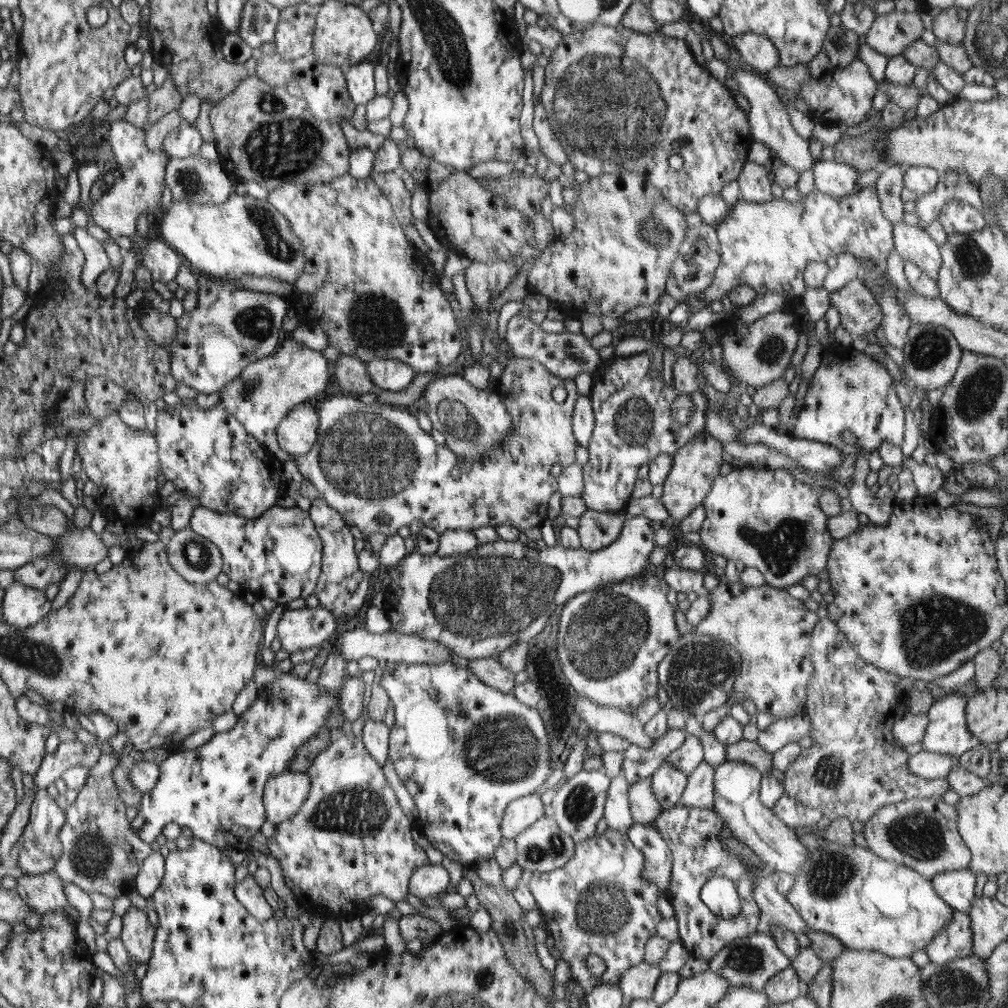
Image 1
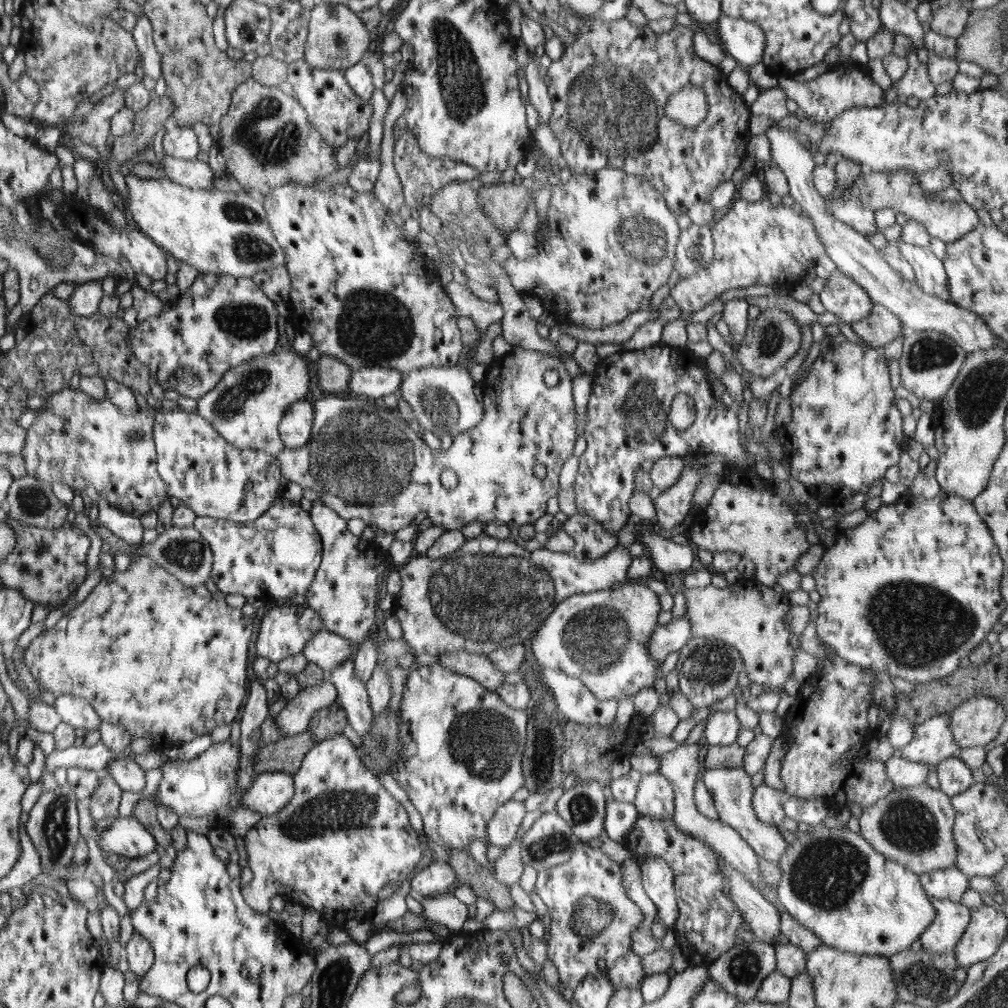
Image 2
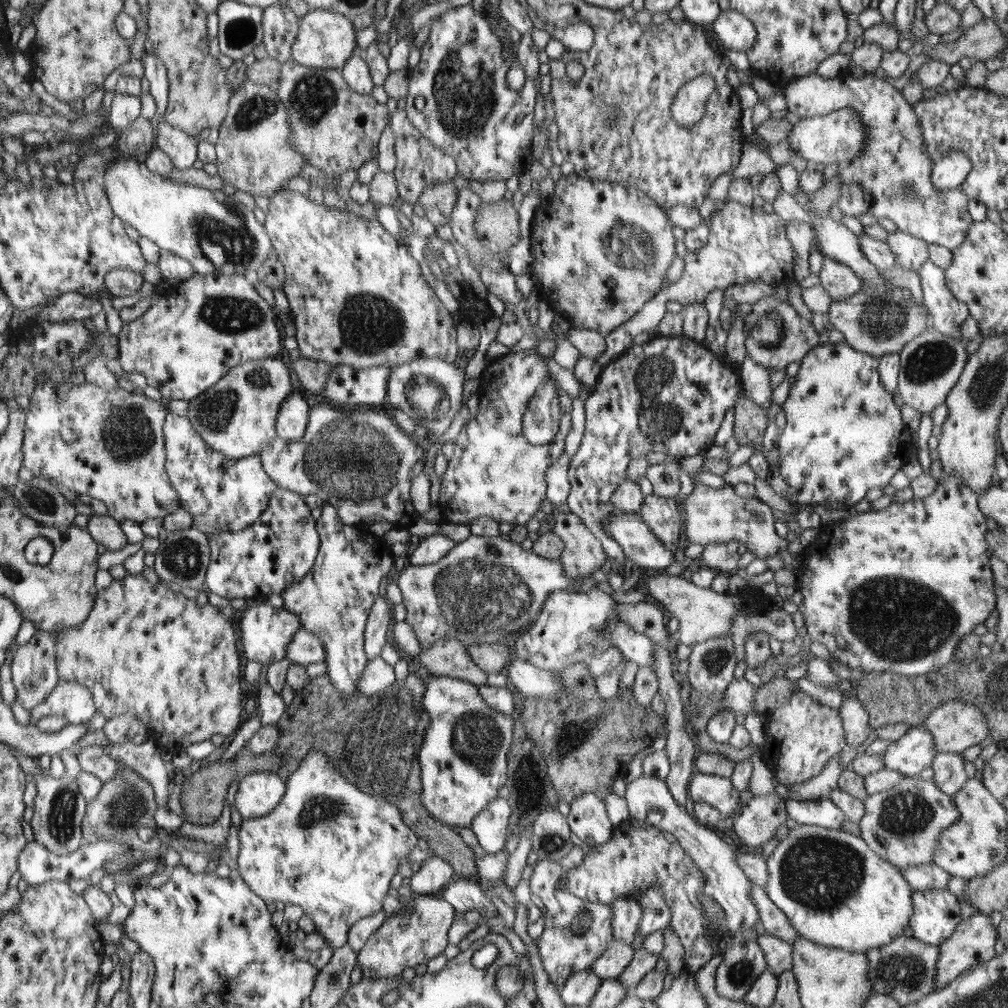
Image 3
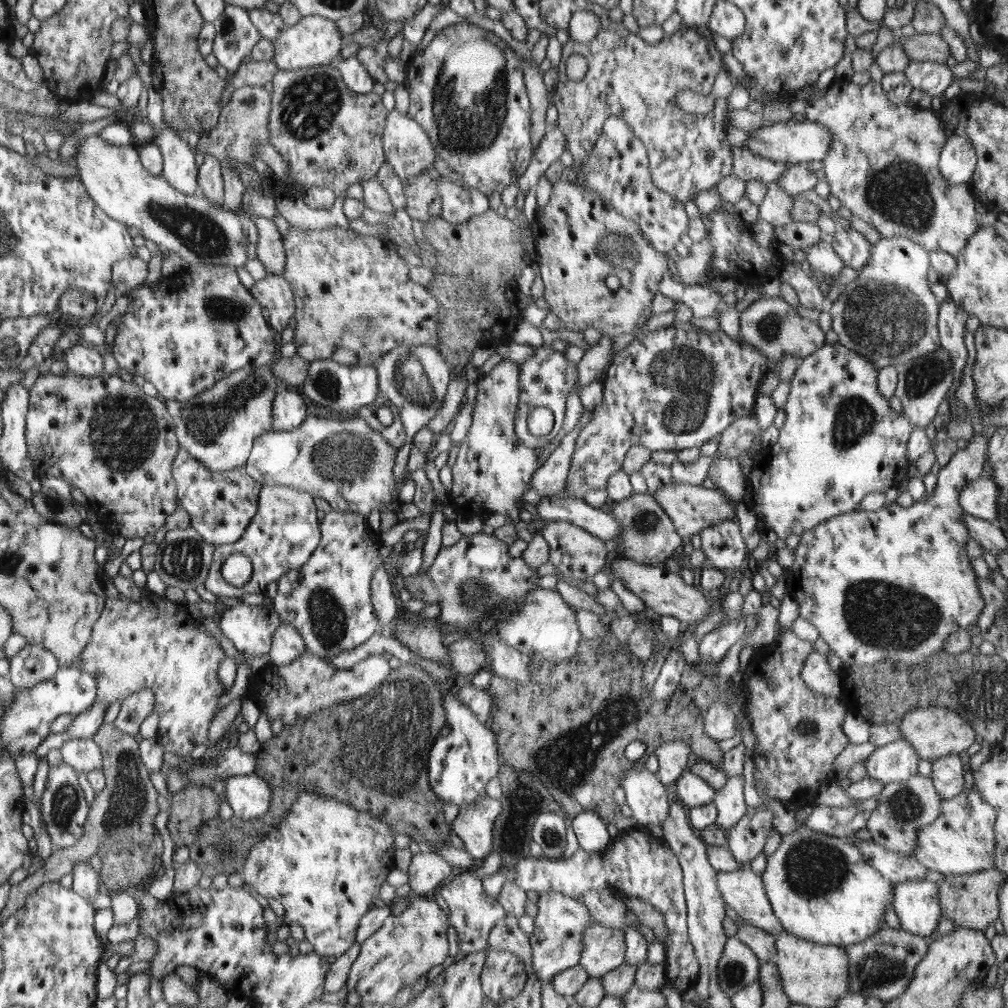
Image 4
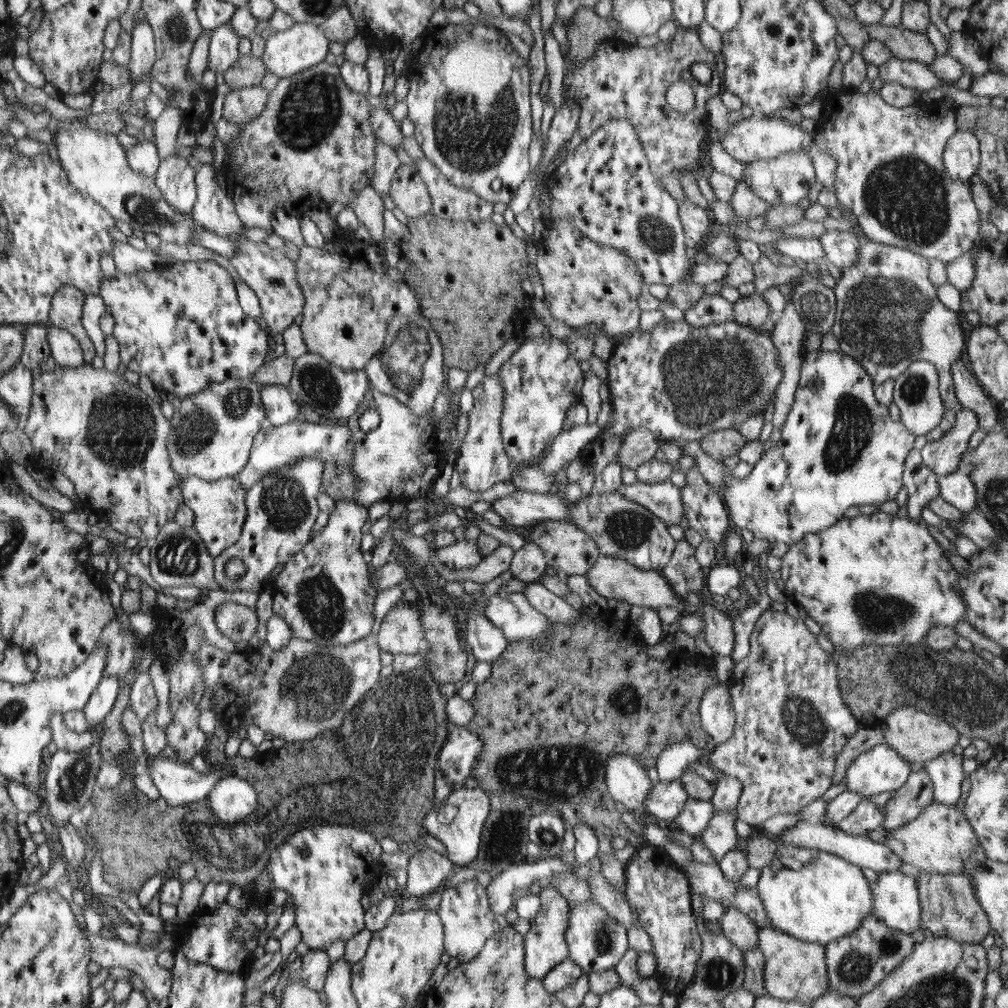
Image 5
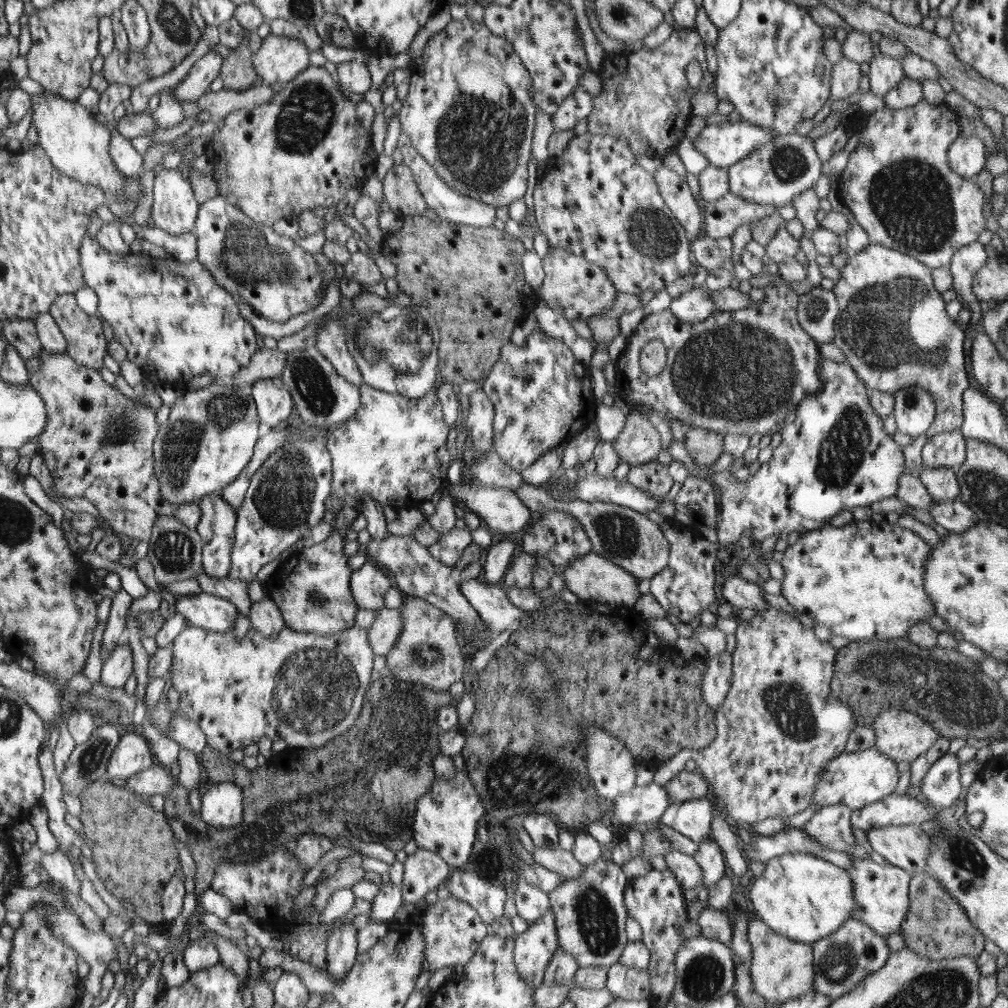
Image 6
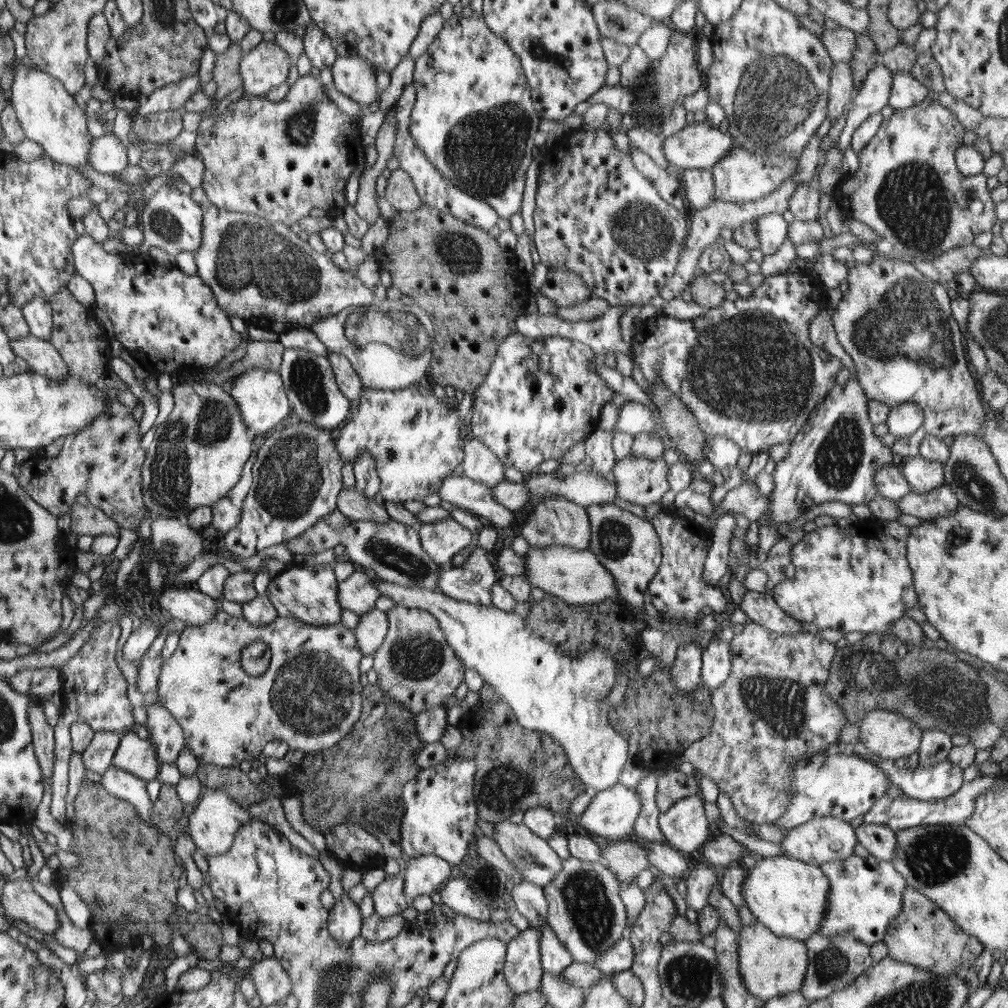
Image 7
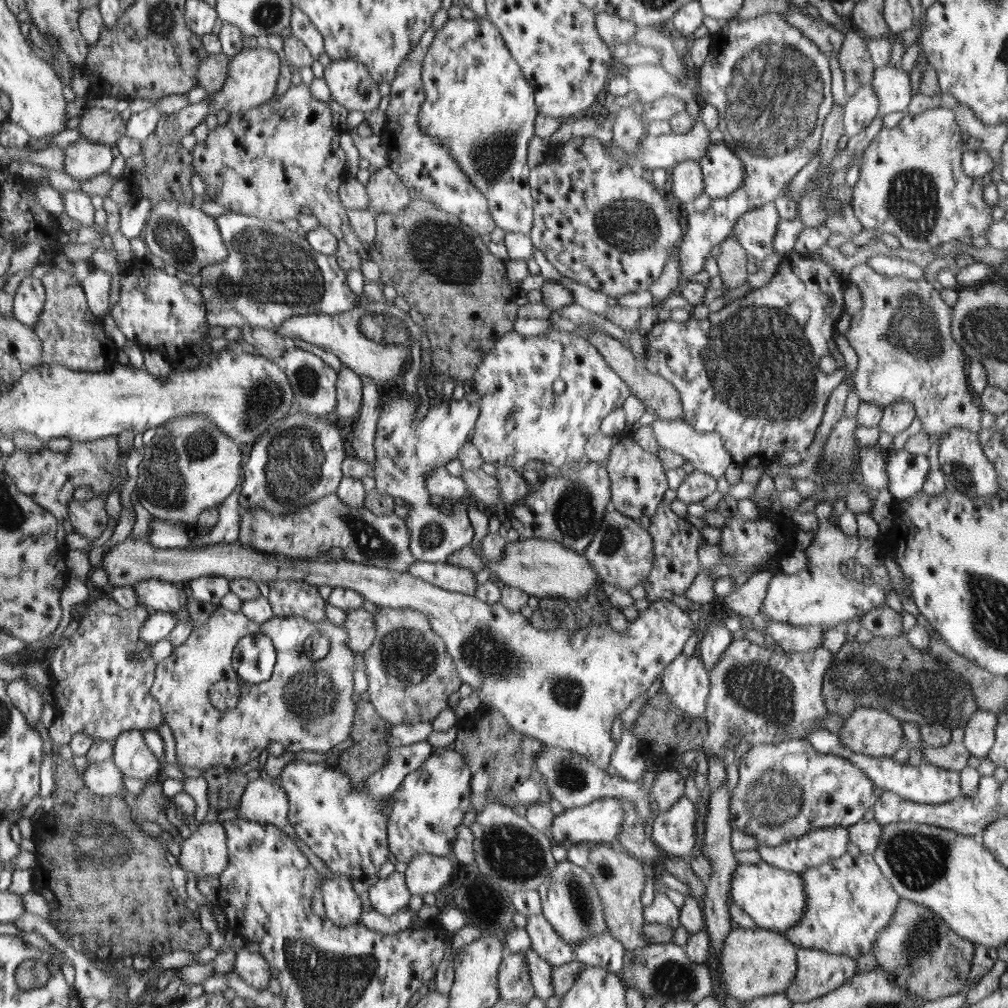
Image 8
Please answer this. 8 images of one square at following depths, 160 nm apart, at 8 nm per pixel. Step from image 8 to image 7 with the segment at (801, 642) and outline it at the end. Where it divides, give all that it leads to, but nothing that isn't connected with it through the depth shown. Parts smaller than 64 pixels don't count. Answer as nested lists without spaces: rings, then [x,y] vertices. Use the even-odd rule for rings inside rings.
[[[747,590],[739,602],[748,620],[781,635],[803,633],[800,623],[788,616],[768,593]]]

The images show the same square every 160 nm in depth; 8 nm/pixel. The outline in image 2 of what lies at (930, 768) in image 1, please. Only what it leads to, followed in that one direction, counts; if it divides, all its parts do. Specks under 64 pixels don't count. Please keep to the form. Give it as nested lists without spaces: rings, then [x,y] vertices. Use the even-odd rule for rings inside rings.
[[[894,756],[885,761],[885,769],[887,777],[899,788],[926,783],[930,765]]]

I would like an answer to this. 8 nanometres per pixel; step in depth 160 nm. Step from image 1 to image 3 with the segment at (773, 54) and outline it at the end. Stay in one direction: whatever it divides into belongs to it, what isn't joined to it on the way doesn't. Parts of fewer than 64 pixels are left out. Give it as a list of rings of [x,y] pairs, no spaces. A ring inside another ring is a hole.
[[[722,10],[712,28],[728,50],[748,52],[757,39],[754,23],[735,10]]]

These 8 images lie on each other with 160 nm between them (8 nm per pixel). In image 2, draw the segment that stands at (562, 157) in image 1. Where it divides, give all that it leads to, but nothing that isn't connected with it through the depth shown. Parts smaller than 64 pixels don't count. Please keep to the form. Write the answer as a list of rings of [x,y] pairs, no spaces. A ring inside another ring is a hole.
[[[531,57],[525,70],[525,77],[528,83],[529,102],[538,112],[539,124],[548,123],[553,113],[553,104],[543,76],[539,72],[538,63],[531,61]]]

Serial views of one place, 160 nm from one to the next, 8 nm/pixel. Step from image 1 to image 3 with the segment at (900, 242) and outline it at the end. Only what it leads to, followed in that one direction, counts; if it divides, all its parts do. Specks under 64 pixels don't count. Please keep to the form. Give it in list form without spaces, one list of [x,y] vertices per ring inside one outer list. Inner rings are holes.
[[[930,260],[922,264],[919,277],[923,304],[932,316],[932,324],[940,334],[961,340],[960,324],[969,318],[968,307],[960,302],[946,284],[945,270],[934,266]]]

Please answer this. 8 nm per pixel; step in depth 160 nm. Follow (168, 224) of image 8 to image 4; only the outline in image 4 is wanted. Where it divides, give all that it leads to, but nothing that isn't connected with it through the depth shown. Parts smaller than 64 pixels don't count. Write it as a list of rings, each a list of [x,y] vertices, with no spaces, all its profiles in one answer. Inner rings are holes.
[[[171,127],[157,131],[154,140],[163,156],[162,176],[174,190],[192,196],[198,190],[198,168],[194,164],[194,152]]]

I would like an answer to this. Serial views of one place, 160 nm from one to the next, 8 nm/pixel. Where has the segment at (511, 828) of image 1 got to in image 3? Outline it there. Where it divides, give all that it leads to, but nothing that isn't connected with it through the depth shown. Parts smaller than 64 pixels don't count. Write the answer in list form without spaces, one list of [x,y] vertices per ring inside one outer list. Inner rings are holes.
[[[498,797],[472,821],[470,828],[487,853],[497,853],[505,849],[510,833],[508,818],[511,814],[507,800]]]

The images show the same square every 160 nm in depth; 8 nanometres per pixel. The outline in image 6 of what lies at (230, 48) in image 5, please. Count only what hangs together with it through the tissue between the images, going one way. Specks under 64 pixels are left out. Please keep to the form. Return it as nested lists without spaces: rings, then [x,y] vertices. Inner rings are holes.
[[[208,50],[201,59],[194,63],[180,84],[172,88],[171,93],[180,103],[184,100],[196,101],[203,94],[211,91],[210,84],[221,73],[222,65],[222,56],[215,51]]]

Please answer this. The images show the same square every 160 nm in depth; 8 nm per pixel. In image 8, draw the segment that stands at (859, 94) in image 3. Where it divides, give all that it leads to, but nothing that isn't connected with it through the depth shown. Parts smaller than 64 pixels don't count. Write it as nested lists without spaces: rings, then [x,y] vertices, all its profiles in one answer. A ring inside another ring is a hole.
[[[944,107],[926,109],[925,111],[922,111],[922,113],[914,116],[905,112],[905,115],[897,126],[891,128],[882,127],[878,131],[878,134],[876,134],[870,141],[866,150],[861,154],[863,159],[861,160],[861,167],[859,170],[860,179],[856,186],[854,186],[854,192],[852,192],[852,211],[854,212],[854,216],[856,216],[856,220],[860,222],[862,228],[874,228],[874,233],[888,233],[892,236],[896,236],[904,249],[908,249],[909,251],[919,251],[920,253],[932,251],[933,249],[936,249],[936,247],[940,247],[952,240],[958,241],[962,236],[968,236],[971,239],[974,236],[984,235],[986,229],[988,229],[990,224],[994,222],[991,215],[992,209],[990,208],[990,204],[983,200],[983,178],[967,176],[962,168],[961,158],[966,149],[964,147],[964,142],[962,141],[964,135],[961,130],[962,128],[955,118],[955,112],[951,108],[946,109]]]

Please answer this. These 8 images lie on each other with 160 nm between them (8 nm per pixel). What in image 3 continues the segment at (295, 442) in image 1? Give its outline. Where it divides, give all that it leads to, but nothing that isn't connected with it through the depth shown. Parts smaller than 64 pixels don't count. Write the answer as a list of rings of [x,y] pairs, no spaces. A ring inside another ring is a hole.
[[[300,392],[287,398],[278,413],[278,434],[286,440],[301,440],[308,429],[308,410],[310,408]]]

